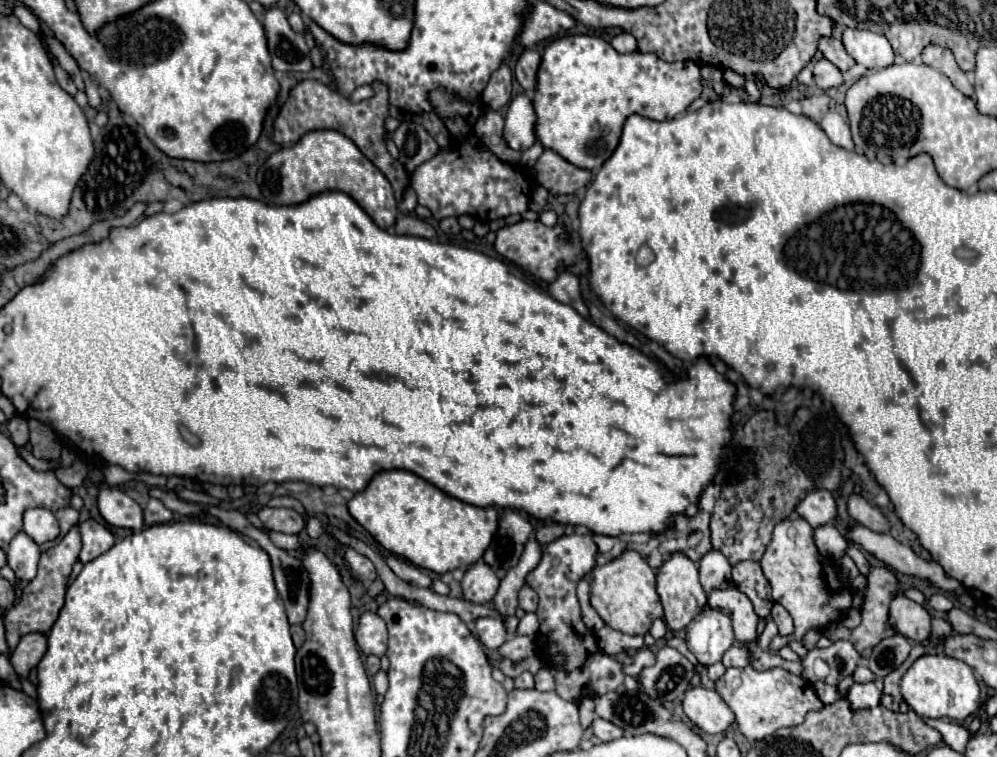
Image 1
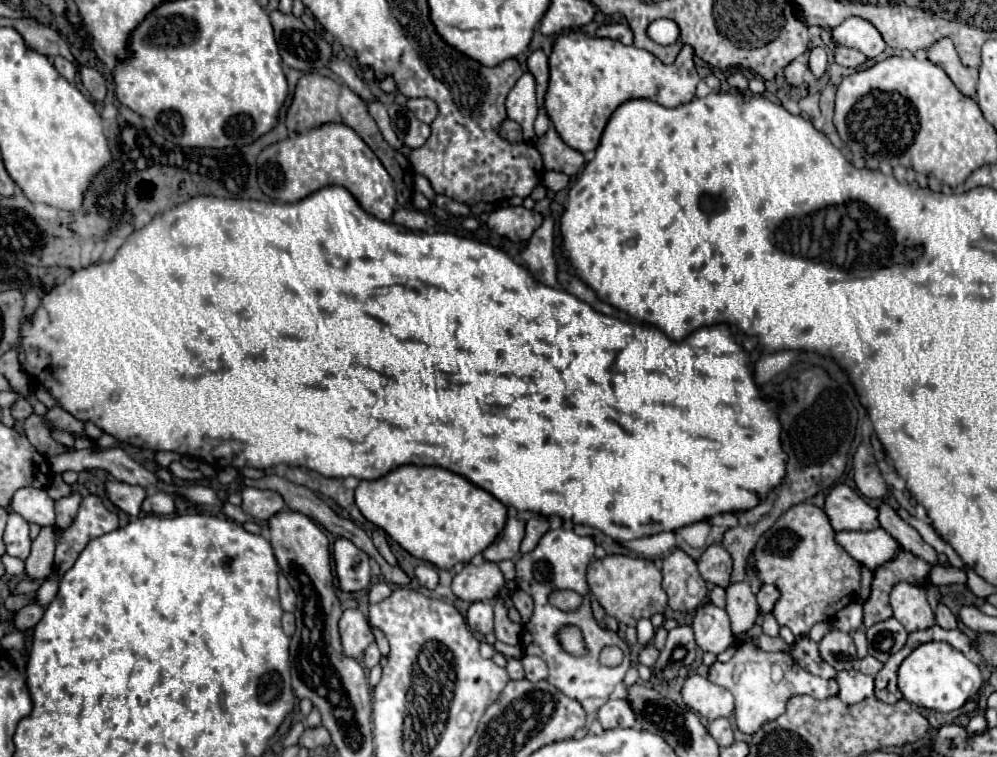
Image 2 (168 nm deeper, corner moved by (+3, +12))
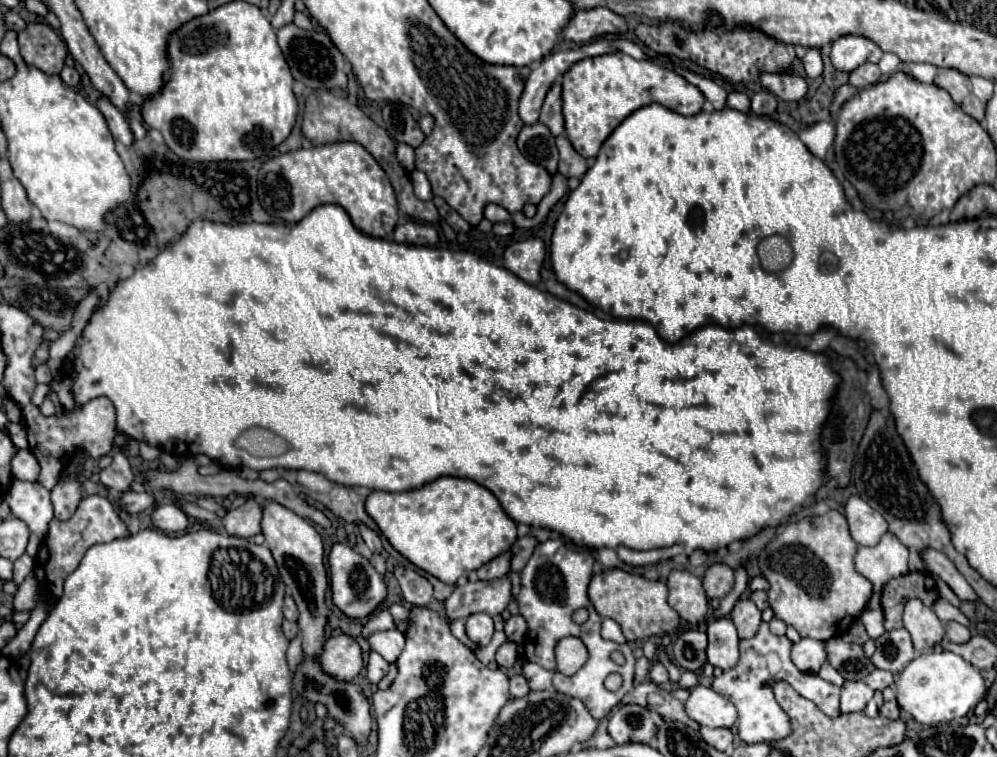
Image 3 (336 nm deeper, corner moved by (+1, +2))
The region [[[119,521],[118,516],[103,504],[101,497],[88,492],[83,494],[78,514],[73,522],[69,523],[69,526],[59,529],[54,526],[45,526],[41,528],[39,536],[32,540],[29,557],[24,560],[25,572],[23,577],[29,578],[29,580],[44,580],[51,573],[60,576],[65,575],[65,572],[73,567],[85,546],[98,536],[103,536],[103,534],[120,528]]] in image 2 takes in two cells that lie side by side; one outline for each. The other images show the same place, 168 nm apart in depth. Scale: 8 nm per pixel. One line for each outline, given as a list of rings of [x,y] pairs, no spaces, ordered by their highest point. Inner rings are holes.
[[[88,492],[83,494],[73,522],[66,528],[56,529],[54,573],[65,575],[85,546],[98,536],[120,528],[119,521],[118,516],[103,504],[101,497]]]
[[[45,526],[39,536],[32,540],[29,557],[24,560],[23,577],[29,580],[44,580],[54,573],[54,552],[56,547],[56,528]]]

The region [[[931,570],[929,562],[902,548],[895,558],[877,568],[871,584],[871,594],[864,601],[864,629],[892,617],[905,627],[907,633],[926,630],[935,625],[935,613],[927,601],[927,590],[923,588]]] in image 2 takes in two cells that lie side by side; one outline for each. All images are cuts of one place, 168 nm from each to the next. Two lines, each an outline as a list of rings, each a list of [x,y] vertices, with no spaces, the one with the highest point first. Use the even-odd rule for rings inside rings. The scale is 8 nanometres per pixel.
[[[902,548],[895,558],[877,568],[871,584],[871,594],[864,601],[864,629],[893,617],[890,593],[895,584],[908,582],[923,587],[927,584],[931,570],[929,562]]]
[[[898,582],[893,586],[890,593],[892,614],[907,633],[926,630],[935,625],[935,613],[927,597],[927,590],[908,582]]]

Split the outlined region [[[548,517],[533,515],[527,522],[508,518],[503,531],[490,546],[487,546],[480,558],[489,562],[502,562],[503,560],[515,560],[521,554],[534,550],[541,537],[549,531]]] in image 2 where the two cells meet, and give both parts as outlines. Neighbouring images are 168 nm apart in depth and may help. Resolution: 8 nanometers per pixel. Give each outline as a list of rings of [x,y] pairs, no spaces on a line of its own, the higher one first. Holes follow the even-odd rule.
[[[533,515],[525,522],[525,537],[520,544],[520,553],[525,554],[529,551],[534,550],[537,543],[540,542],[541,537],[549,531],[550,523],[548,517],[543,515]]]
[[[508,518],[503,531],[490,546],[487,546],[480,558],[489,562],[502,562],[503,560],[515,560],[520,553],[520,544],[525,537],[525,522],[513,518]]]

